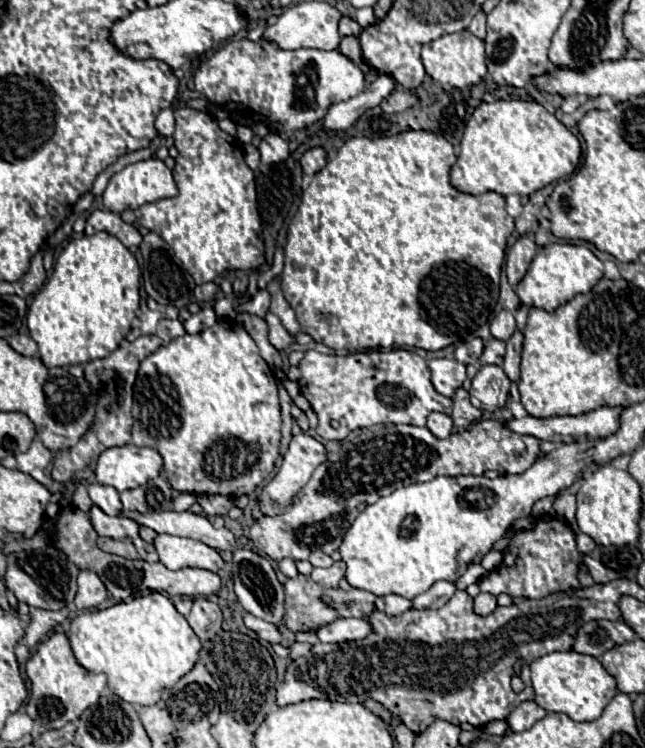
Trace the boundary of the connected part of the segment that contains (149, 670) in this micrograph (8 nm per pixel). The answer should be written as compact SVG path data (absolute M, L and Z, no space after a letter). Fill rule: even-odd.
M152 592L132 602L122 602L106 610L80 612L70 626L68 640L80 666L94 674L108 676L108 688L130 704L152 706L166 688L172 688L188 674L200 650L200 640L186 618L174 608L170 598Z

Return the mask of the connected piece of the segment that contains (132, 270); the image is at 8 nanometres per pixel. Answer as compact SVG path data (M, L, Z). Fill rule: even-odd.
M96 232L94 236L82 236L70 240L54 264L50 280L44 284L42 292L34 296L28 310L28 330L40 348L42 362L52 366L74 366L84 364L94 358L110 356L130 330L130 322L136 318L140 302L140 268L134 254L108 232Z

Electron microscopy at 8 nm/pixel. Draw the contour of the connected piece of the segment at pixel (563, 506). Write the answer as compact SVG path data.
M562 492L558 496L558 500L554 502L554 512L558 518L564 518L564 520L574 520L574 514L576 514L576 496L570 494L570 492Z

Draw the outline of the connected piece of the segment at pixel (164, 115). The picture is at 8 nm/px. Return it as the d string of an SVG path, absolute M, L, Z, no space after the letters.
M162 110L156 118L156 130L160 136L172 136L174 134L174 110Z

